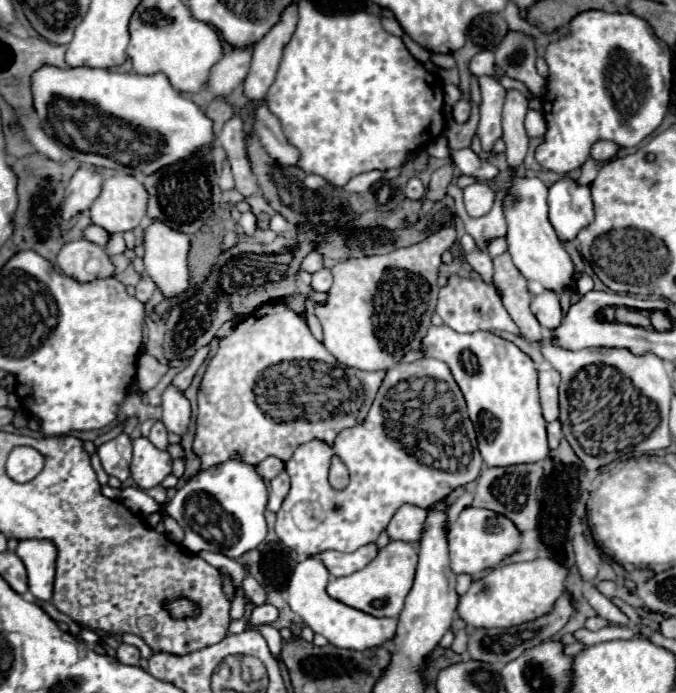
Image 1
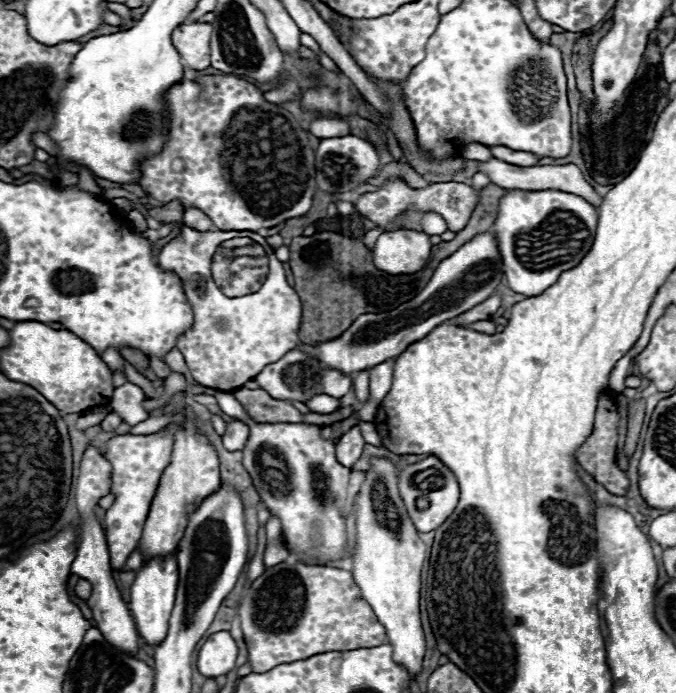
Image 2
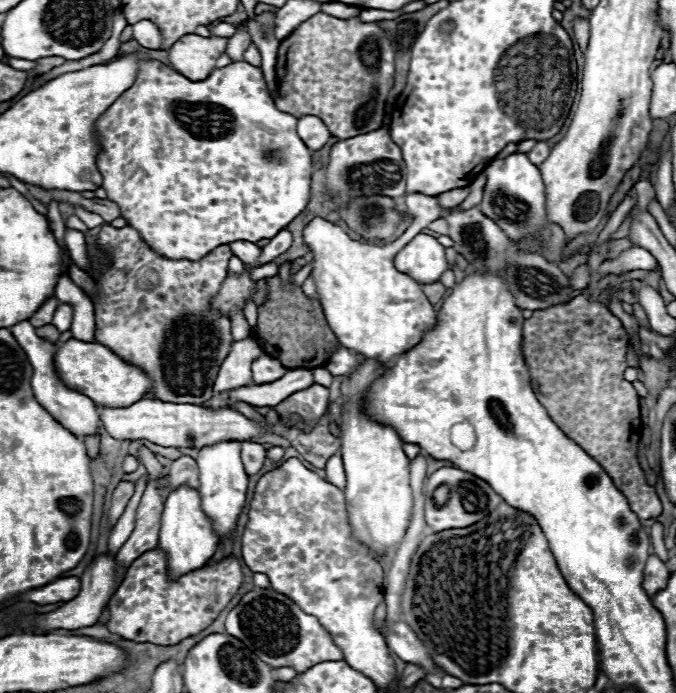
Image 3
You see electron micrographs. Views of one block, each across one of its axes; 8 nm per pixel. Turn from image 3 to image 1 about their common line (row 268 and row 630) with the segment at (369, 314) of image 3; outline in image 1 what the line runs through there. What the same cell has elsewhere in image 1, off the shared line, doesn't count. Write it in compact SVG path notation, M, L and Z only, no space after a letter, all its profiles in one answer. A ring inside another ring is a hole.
M306 558L302 560L290 578L288 584L288 594L290 594L290 608L316 632L322 634L330 644L338 648L350 648L350 650L366 650L366 648L376 648L386 642L390 642L396 636L396 626L398 618L376 618L370 616L362 610L350 608L326 594L326 584L328 584L328 570L324 564L320 564L316 558Z

